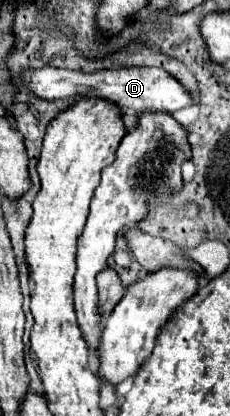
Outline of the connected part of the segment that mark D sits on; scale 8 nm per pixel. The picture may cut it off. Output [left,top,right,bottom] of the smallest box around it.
[25,66,193,112]

